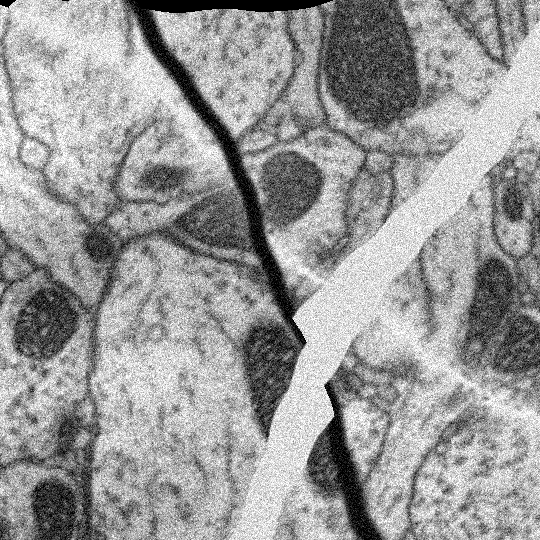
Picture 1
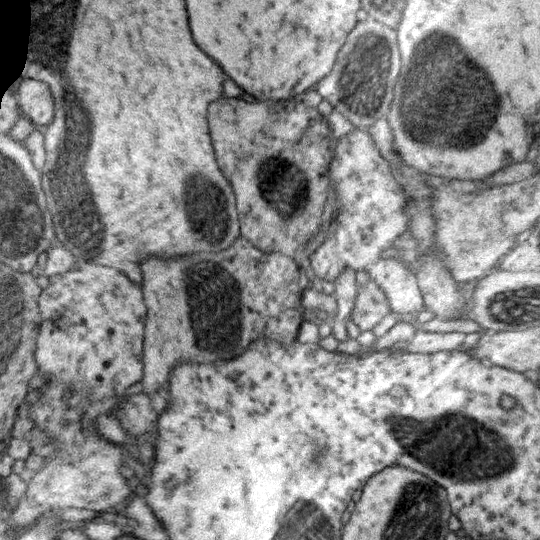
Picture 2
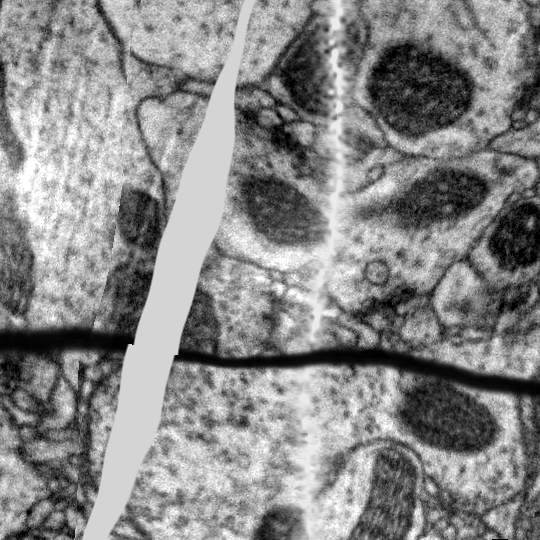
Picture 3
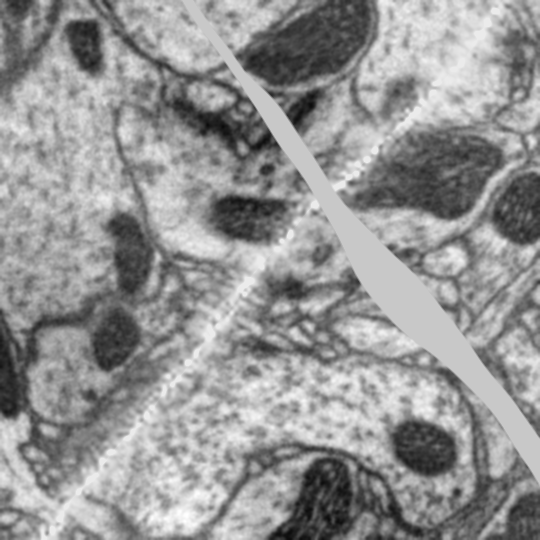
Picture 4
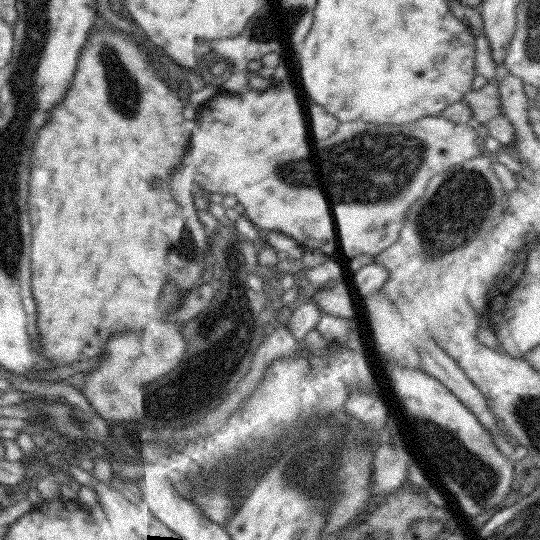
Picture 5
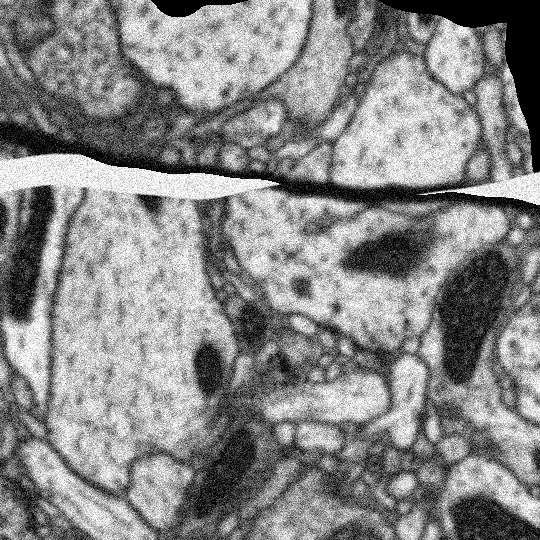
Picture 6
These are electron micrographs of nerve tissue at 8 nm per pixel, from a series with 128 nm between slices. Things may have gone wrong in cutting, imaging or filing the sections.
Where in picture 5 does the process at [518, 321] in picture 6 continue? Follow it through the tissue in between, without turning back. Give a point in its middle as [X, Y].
[518, 302]

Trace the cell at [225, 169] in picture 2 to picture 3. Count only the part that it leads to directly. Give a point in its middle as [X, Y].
[424, 218]

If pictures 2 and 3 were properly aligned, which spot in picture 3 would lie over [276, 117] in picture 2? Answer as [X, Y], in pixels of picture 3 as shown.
[240, 121]

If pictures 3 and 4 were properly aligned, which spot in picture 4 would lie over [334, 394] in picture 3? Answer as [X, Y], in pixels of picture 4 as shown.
[271, 408]

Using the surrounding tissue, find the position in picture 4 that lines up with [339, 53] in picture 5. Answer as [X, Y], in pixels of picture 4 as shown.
[398, 73]

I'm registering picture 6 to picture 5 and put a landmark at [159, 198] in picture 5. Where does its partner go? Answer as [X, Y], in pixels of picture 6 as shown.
[178, 259]

